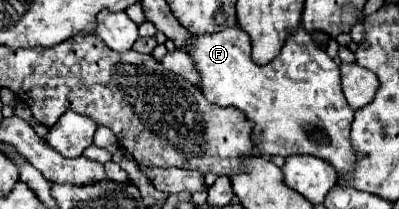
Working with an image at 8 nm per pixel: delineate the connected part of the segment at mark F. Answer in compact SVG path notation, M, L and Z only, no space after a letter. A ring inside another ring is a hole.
M237 24L233 28L225 28L215 34L197 36L191 34L187 40L187 54L193 60L193 66L197 68L201 76L201 92L207 100L219 104L219 106L233 106L245 114L249 122L253 122L253 148L259 156L293 156L293 154L313 154L323 160L329 160L337 174L341 176L351 168L355 162L355 152L349 146L349 130L353 122L353 110L347 104L343 92L341 92L341 80L339 80L339 66L327 56L323 46L317 46L309 32L299 26L291 36L285 40L281 52L277 58L273 58L269 64L255 64L251 58L251 38L249 34Z

